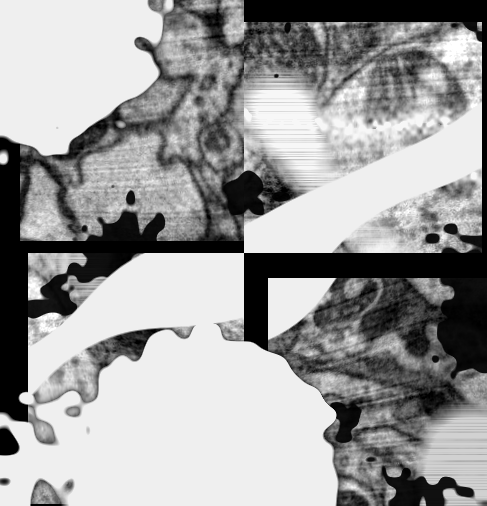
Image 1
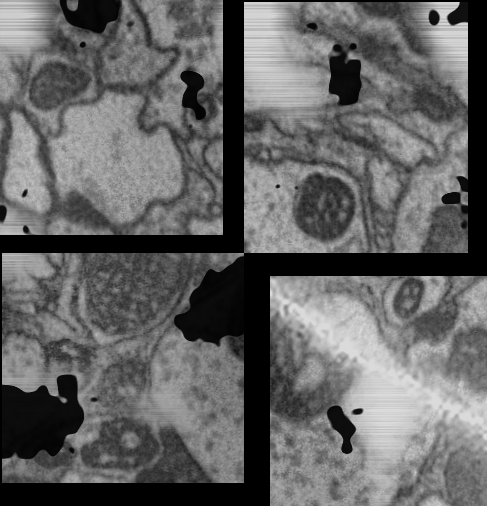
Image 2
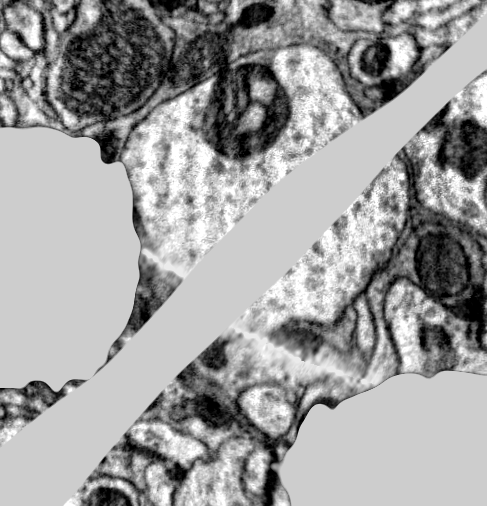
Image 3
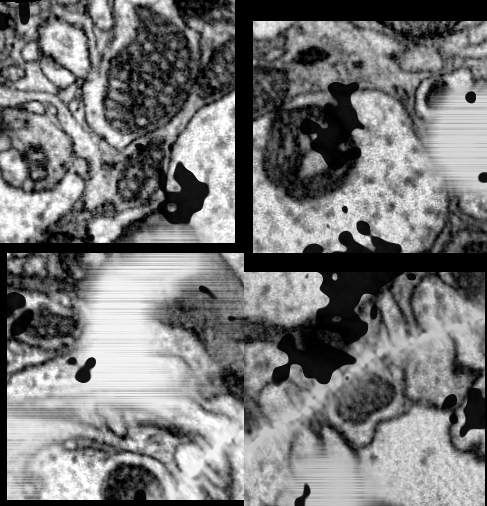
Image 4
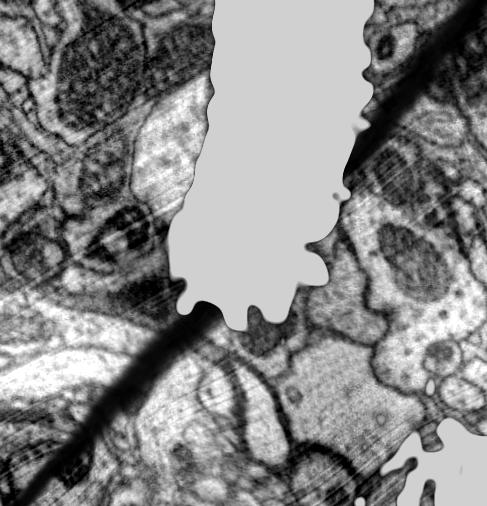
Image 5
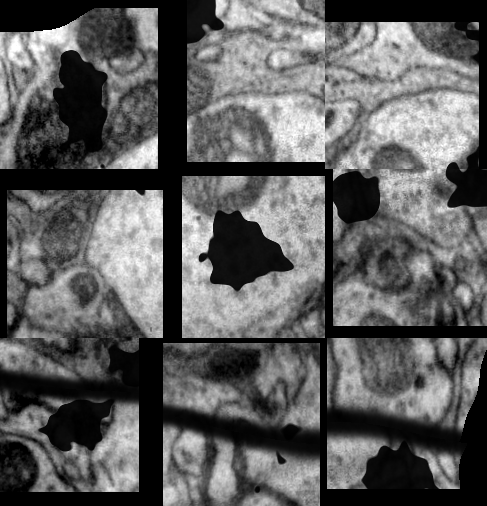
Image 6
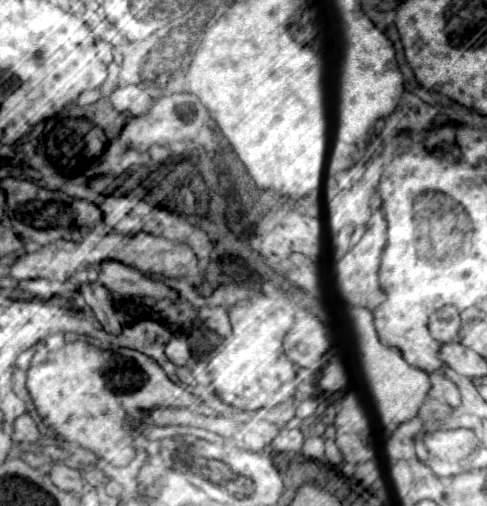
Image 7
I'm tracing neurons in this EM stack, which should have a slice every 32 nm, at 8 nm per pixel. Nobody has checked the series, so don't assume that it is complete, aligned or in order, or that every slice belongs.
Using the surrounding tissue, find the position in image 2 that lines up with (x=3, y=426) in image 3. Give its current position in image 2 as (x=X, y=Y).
(x=269, y=173)

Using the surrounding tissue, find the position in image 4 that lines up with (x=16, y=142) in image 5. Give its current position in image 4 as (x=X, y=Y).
(x=60, y=141)

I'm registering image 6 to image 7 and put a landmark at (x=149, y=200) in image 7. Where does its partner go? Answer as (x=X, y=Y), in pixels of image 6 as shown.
(x=27, y=340)

